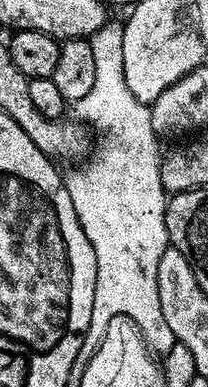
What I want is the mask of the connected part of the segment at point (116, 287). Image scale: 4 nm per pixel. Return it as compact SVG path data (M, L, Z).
M108 20L89 41L93 48L93 60L96 65L96 78L93 89L81 100L73 103L73 114L78 121L92 131L103 130L103 139L90 151L89 157L82 164L76 165L65 181L69 200L73 200L73 208L77 212L77 220L89 240L93 244L93 252L97 256L97 284L93 292L93 316L89 324L89 332L81 344L81 352L77 352L77 360L73 360L73 368L83 371L83 362L87 362L91 350L95 350L95 342L99 342L99 333L106 326L108 319L120 312L138 319L148 329L150 342L158 350L169 353L176 343L169 324L165 324L165 315L161 312L161 296L157 294L157 266L161 264L161 256L169 248L167 229L165 228L165 211L169 197L161 184L161 150L160 139L153 128L151 108L133 96L125 80L124 57L122 55L123 27L115 20Z

